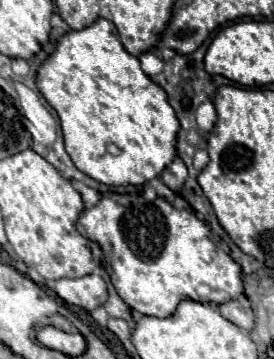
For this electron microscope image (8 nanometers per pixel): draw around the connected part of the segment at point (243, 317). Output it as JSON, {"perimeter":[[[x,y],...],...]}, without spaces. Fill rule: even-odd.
{"perimeter":[[[236,299],[236,301],[228,301],[228,303],[220,305],[218,309],[228,321],[238,325],[240,329],[244,329],[244,331],[252,331],[254,329],[254,313],[252,313],[248,303],[242,303],[242,301]]]}

